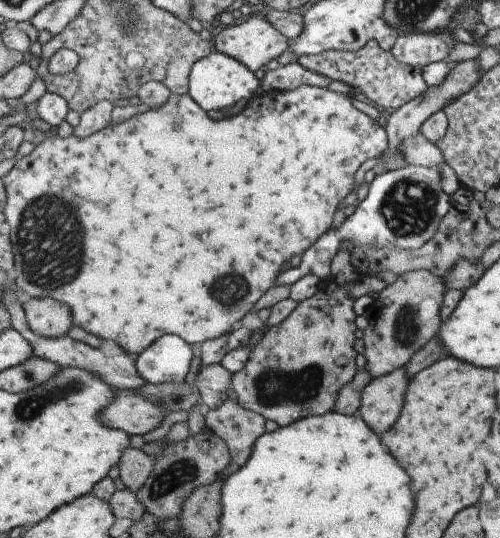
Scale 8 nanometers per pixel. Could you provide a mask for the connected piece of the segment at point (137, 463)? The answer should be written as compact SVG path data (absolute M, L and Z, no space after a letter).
M129 448L118 465L120 487L129 488L137 493L151 477L156 463L155 455L147 455L143 449Z

